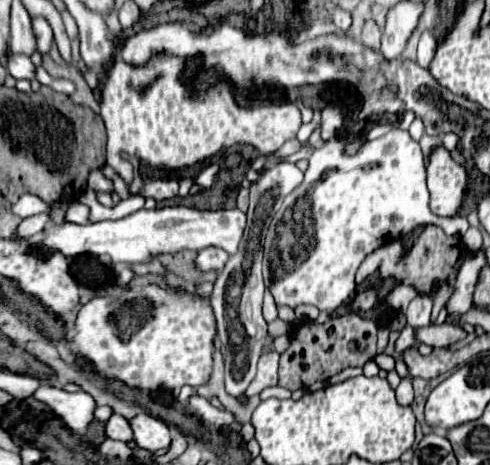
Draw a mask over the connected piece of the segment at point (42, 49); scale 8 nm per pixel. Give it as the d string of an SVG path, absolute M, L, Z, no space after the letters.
M35 19L33 21L35 37L37 37L37 51L39 53L49 53L49 47L53 43L53 31L45 19Z

